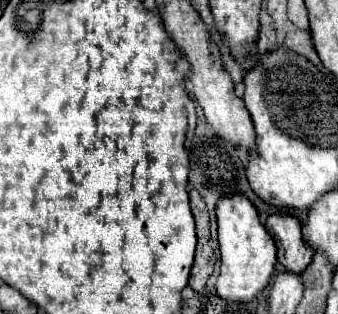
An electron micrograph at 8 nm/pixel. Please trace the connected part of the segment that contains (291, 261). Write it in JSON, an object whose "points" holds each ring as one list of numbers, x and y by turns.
{"points":[[272,213,266,219,266,229,276,239,278,263,292,273,302,273,312,261,314,249,302,239,298,217,290,213]]}

